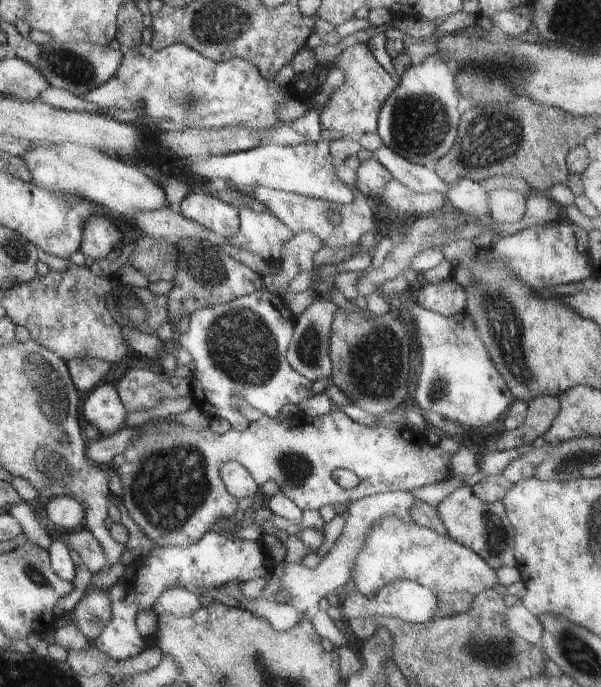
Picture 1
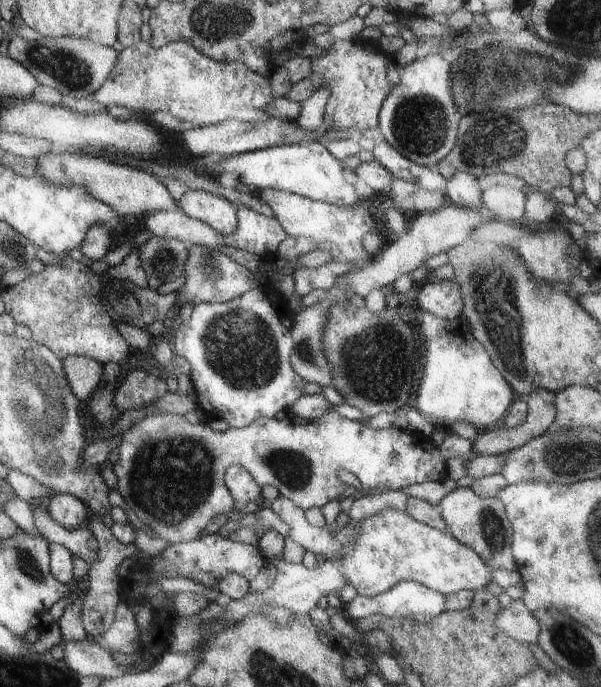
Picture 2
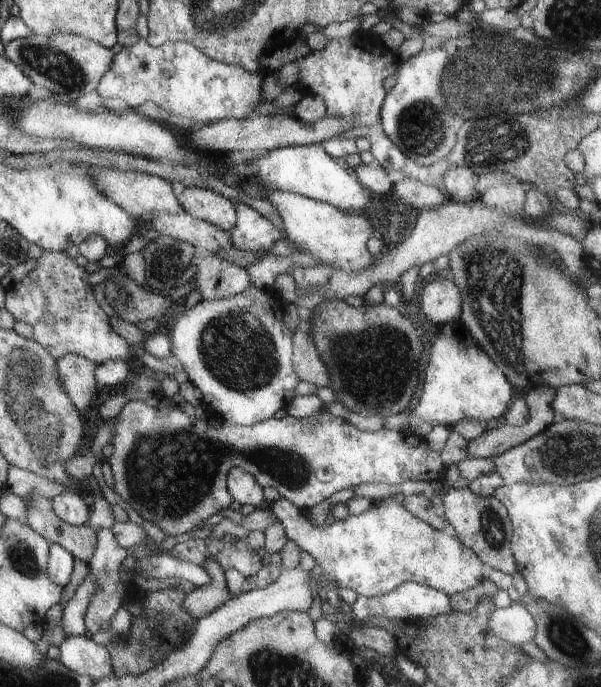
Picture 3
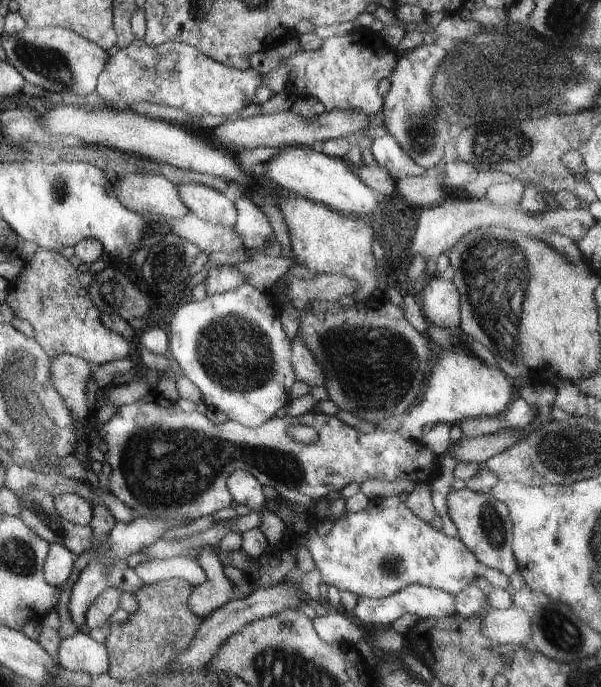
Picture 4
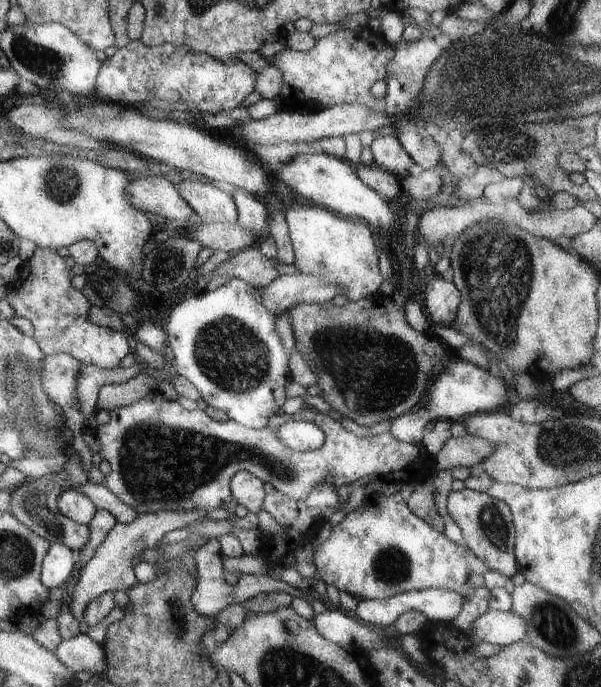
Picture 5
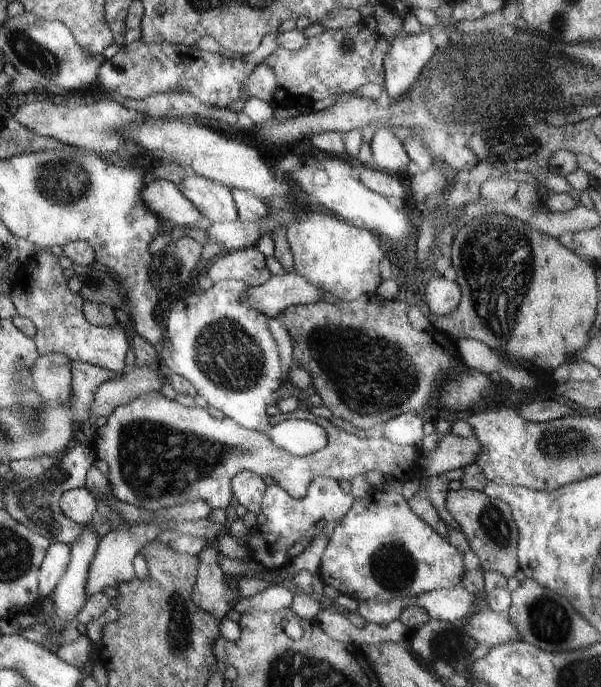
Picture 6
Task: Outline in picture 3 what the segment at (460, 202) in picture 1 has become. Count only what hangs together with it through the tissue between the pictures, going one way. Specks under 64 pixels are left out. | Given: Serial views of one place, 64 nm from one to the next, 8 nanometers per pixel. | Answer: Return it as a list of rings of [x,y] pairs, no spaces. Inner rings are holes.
[[[449,166],[445,170],[445,176],[441,178],[441,188],[447,194],[447,198],[453,198],[457,202],[471,202],[477,198],[473,188],[477,178],[479,176],[471,168]]]

